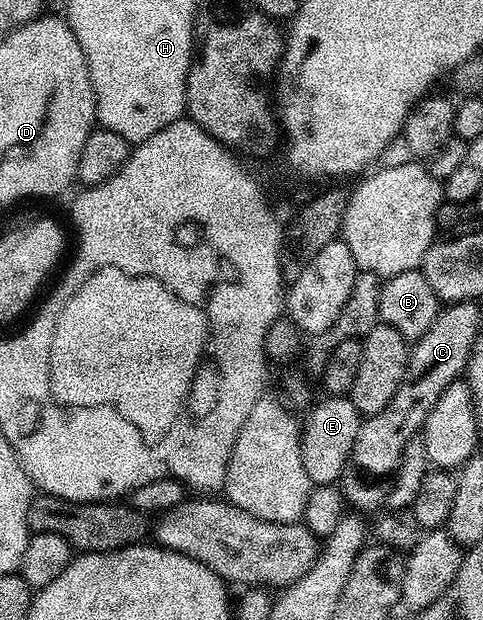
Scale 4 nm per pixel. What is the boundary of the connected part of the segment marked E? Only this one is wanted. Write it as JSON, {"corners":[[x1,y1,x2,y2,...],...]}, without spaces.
{"corners":[[325,396,323,400,317,400,307,410,308,418,302,421,301,455,306,474,313,485,334,485,344,476,344,468,354,447,354,439,358,439,362,415,347,396]]}

